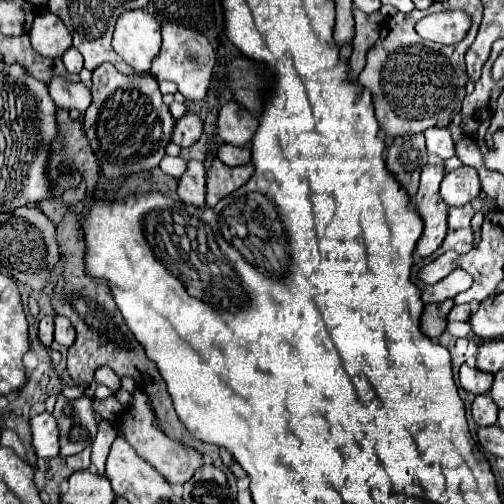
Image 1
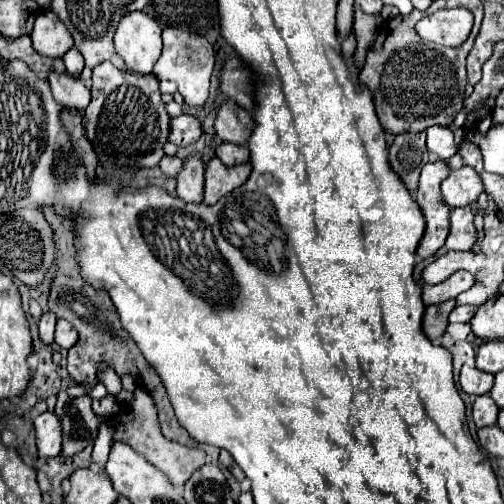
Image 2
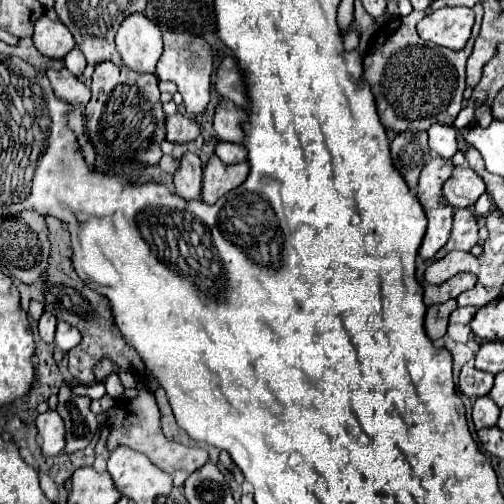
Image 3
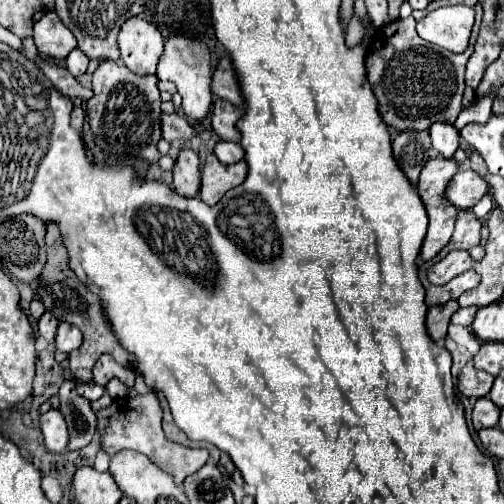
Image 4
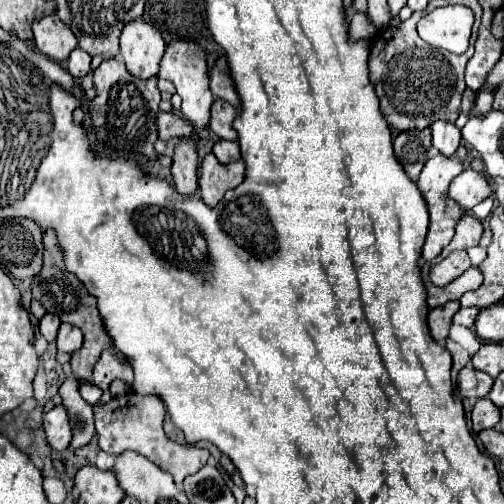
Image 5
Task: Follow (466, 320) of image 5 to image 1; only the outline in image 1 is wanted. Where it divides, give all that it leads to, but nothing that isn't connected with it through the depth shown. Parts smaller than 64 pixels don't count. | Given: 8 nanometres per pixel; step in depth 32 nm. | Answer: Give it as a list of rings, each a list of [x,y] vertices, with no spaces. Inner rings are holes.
[[[456,304],[454,308],[452,308],[452,312],[448,314],[448,322],[454,322],[454,320],[468,320],[470,318],[470,306],[468,304]]]

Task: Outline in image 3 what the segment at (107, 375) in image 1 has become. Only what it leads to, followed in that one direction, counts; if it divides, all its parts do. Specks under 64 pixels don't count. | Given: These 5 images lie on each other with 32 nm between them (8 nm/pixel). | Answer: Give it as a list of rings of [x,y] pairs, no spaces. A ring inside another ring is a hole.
[[[110,372],[110,376],[104,380],[104,386],[106,386],[106,392],[108,392],[110,396],[114,396],[114,398],[118,398],[118,396],[124,392],[118,374],[114,374],[114,372]]]

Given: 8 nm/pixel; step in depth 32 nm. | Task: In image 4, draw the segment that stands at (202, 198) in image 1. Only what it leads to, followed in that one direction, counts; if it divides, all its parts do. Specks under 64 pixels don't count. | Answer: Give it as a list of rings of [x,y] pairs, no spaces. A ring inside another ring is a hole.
[[[184,148],[174,166],[174,190],[184,198],[196,198],[200,192],[200,158]]]

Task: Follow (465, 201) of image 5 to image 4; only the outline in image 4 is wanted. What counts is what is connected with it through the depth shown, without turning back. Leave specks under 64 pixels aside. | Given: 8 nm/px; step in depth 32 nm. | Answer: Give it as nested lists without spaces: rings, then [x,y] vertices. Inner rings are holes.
[[[462,168],[460,172],[456,172],[446,188],[448,202],[462,210],[472,208],[484,194],[488,194],[488,184],[470,168]]]

